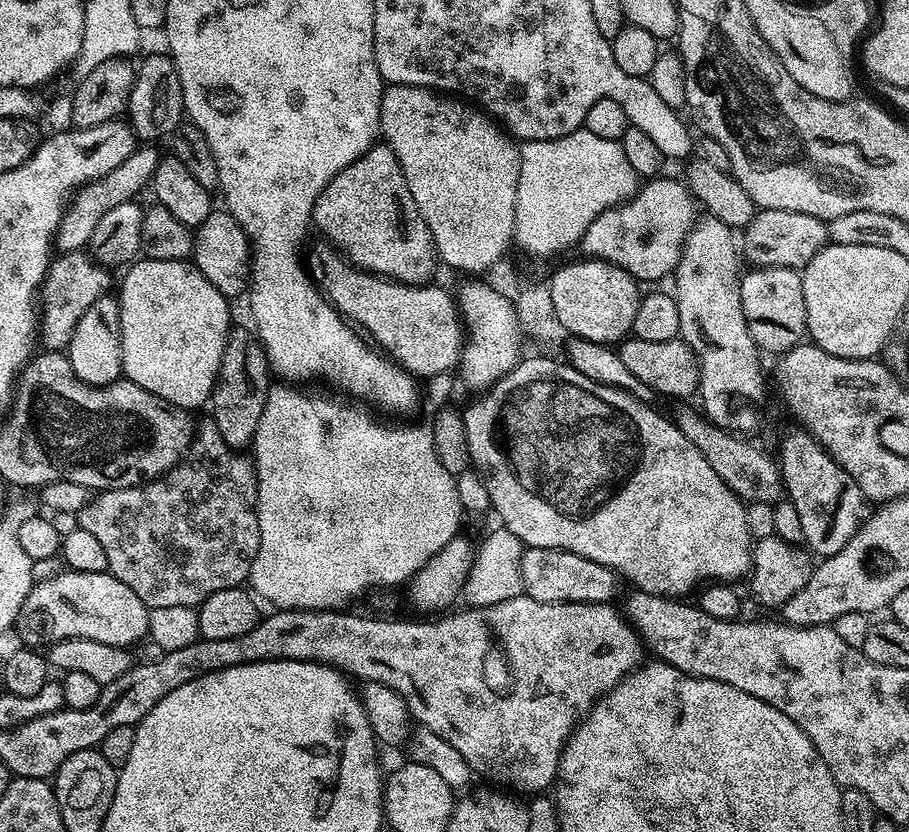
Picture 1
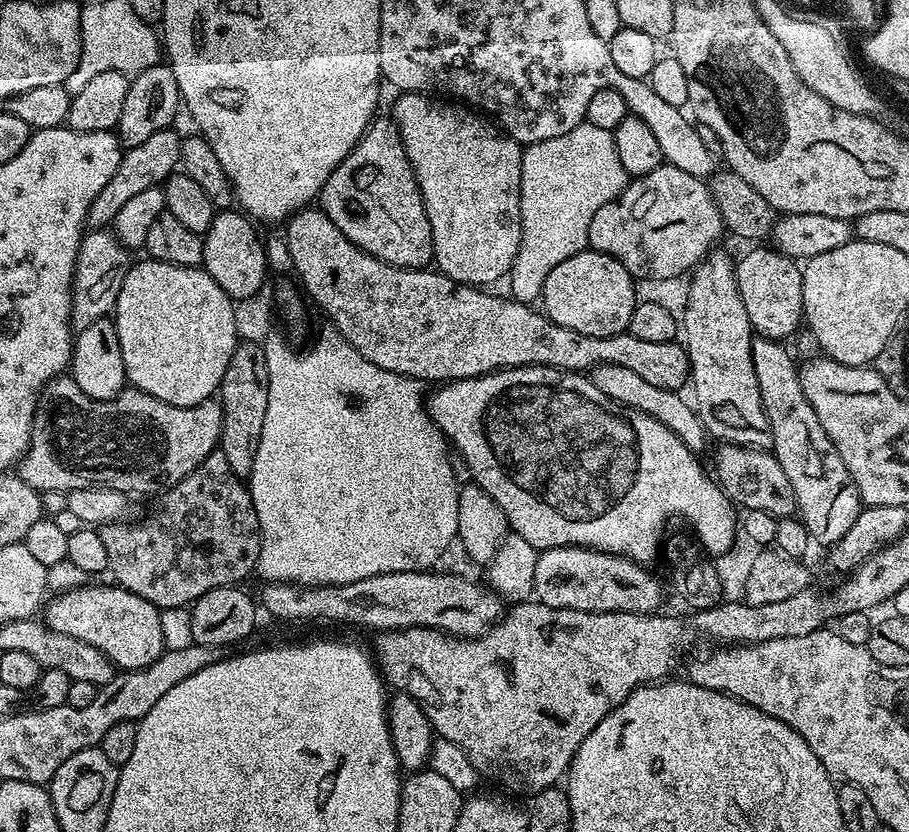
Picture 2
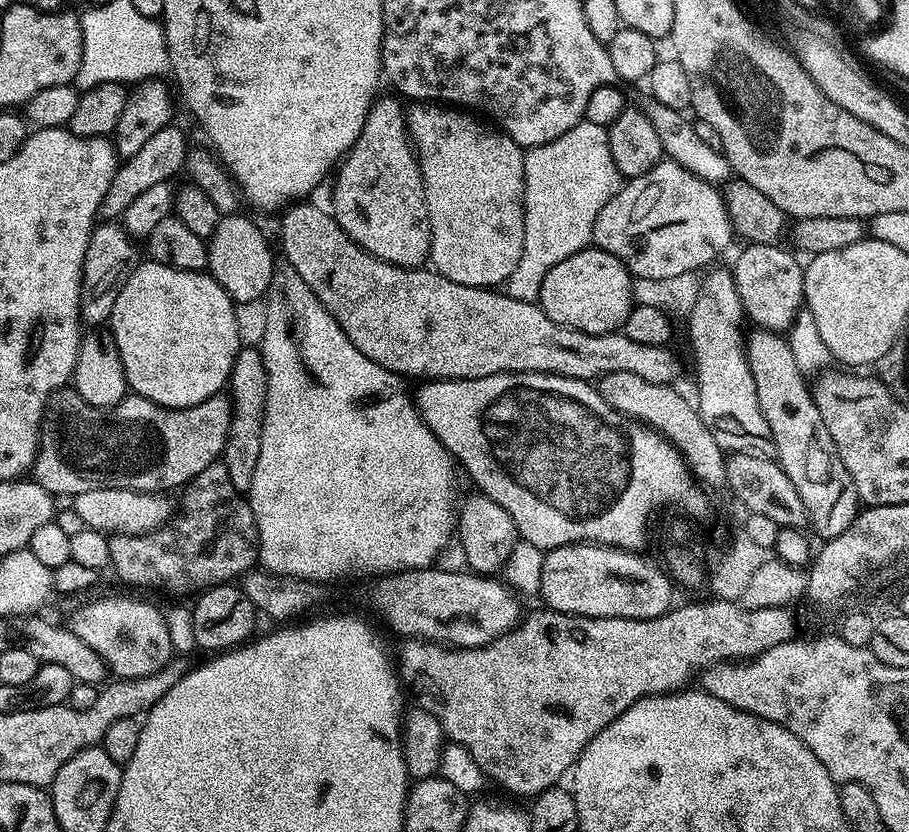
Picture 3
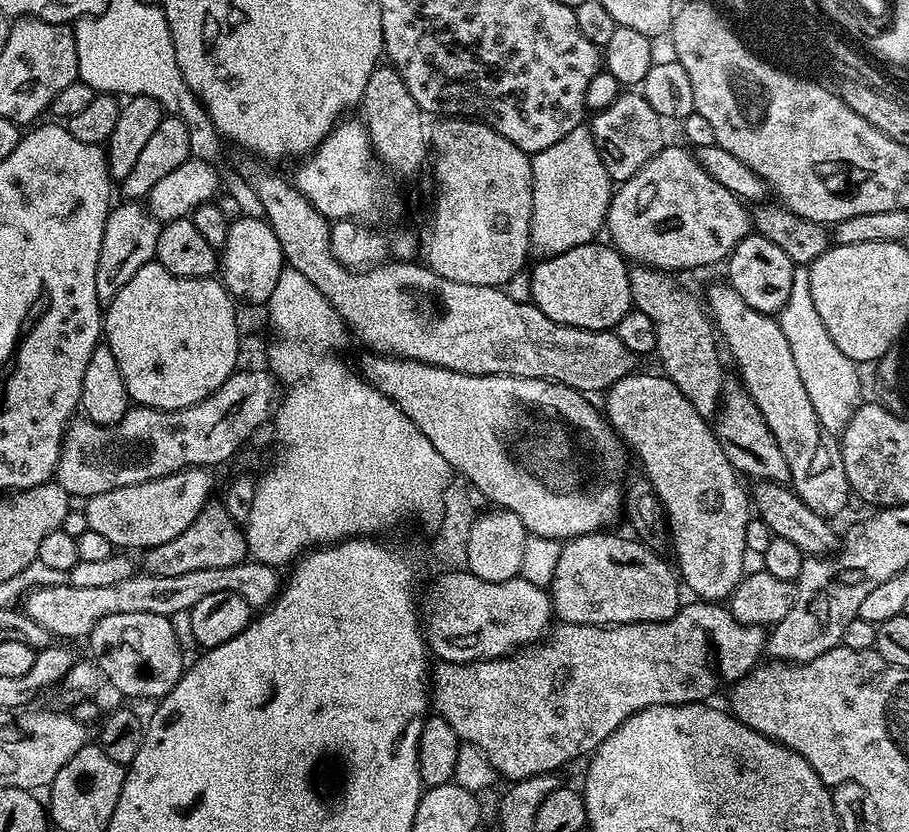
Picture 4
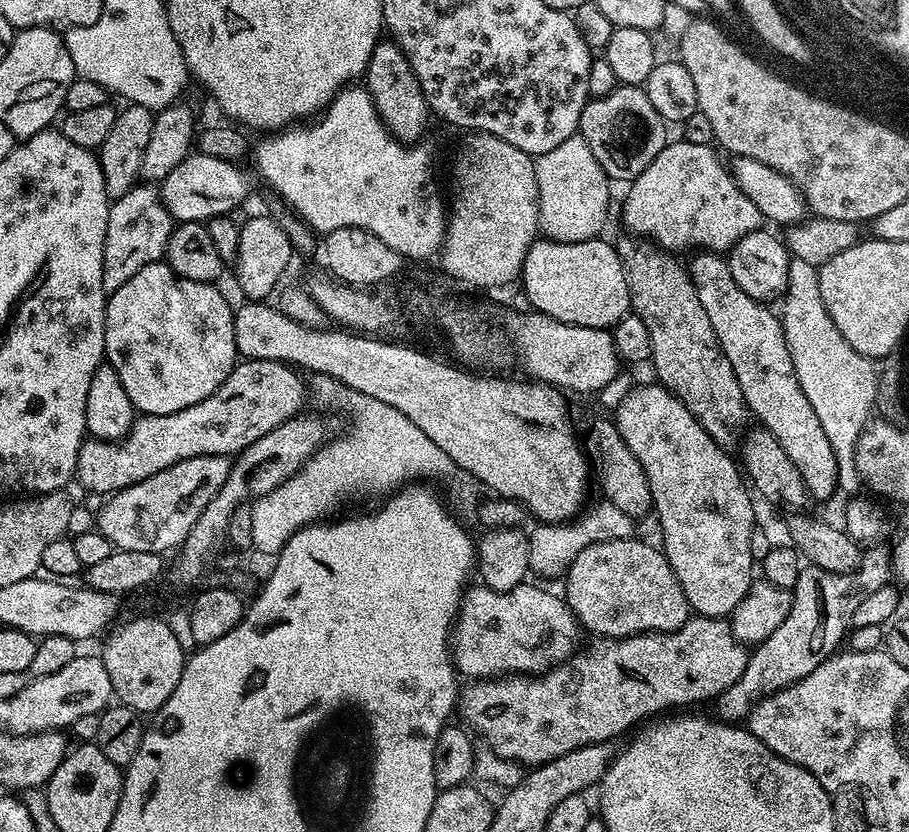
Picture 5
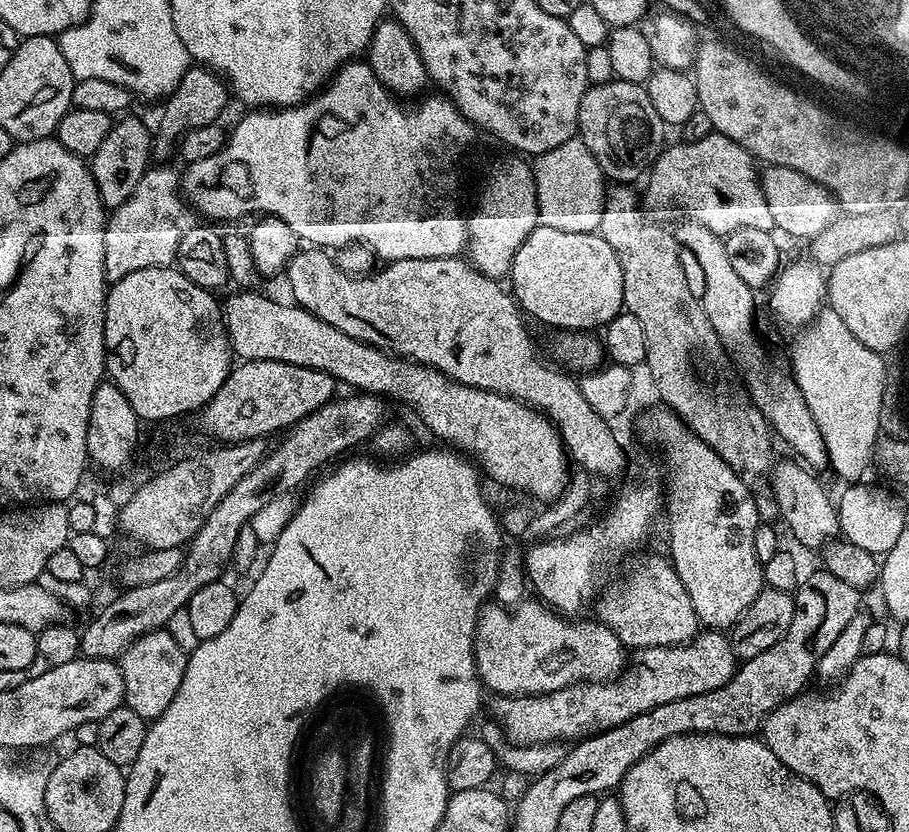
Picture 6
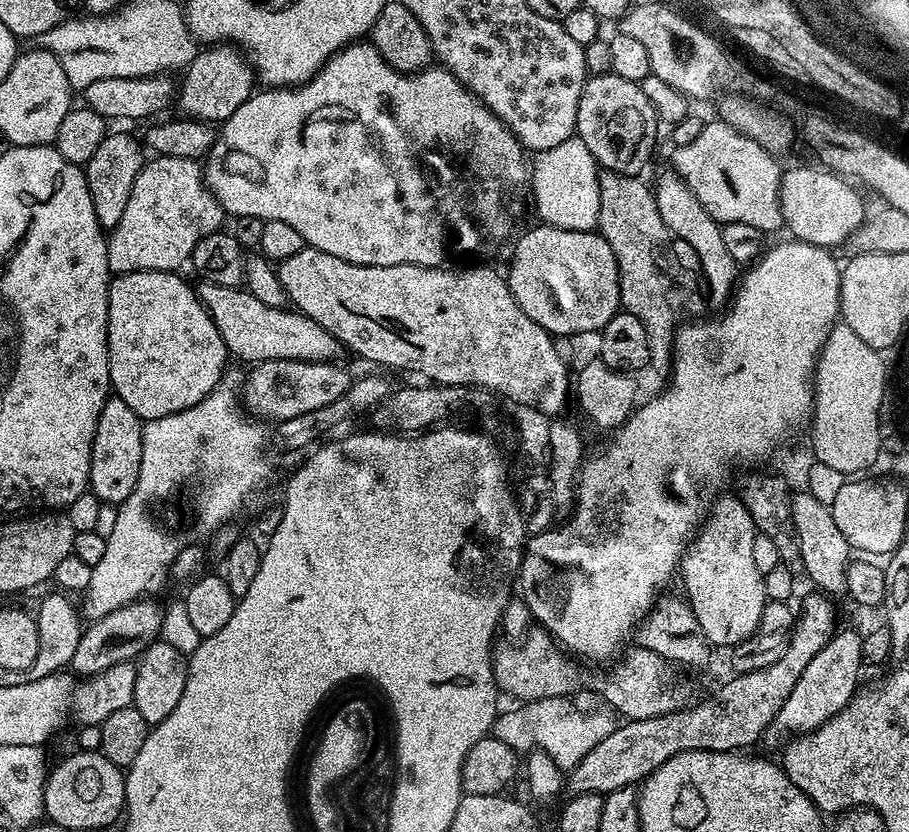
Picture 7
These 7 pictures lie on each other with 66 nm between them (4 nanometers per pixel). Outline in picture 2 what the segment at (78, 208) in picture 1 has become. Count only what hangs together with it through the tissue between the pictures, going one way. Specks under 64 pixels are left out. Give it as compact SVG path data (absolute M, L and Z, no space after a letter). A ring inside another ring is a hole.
M163 128L158 130L158 134L146 138L146 142L142 142L142 146L127 149L121 155L120 165L114 178L110 178L110 182L106 182L106 186L102 186L102 194L98 194L98 198L94 198L88 211L87 227L92 230L107 229L115 221L118 210L122 210L122 206L126 206L126 202L130 202L130 198L142 194L142 190L161 187L164 181L181 167L181 141L182 136L176 133L176 130Z

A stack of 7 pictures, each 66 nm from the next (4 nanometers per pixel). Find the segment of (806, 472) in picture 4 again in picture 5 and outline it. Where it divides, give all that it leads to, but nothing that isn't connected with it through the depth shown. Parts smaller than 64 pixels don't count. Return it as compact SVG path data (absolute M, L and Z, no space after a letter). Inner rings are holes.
M700 250L695 253L692 264L687 265L688 275L696 285L698 302L702 302L702 310L706 310L706 318L710 318L710 326L714 326L714 334L720 343L720 349L726 354L734 374L738 378L738 386L742 386L742 398L748 404L749 413L756 416L761 425L778 438L778 446L786 450L790 462L798 466L802 474L802 482L808 487L808 495L813 501L828 500L832 495L837 495L839 482L839 468L834 449L826 438L810 401L802 392L798 378L795 376L794 363L791 362L790 350L787 349L786 338L783 334L781 317L771 312L767 303L750 298L738 282L734 282L734 274L730 274L730 266L723 255Z

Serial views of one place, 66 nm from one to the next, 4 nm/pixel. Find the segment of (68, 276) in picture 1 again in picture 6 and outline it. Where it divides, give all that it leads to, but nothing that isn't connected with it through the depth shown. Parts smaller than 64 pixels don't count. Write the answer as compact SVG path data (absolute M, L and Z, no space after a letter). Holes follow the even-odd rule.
M168 166L149 167L134 194L130 194L122 206L111 209L104 226L105 281L121 280L126 274L134 274L134 270L169 267L176 259L186 232L197 227L197 213L182 195L181 173L164 167Z

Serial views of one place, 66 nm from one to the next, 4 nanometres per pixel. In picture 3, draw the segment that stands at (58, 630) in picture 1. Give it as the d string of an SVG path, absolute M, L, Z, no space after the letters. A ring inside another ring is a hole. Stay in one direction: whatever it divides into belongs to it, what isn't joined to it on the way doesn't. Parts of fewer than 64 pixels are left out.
M96 600L70 621L70 627L94 654L103 658L111 675L121 680L146 678L174 659L164 612L140 600Z

